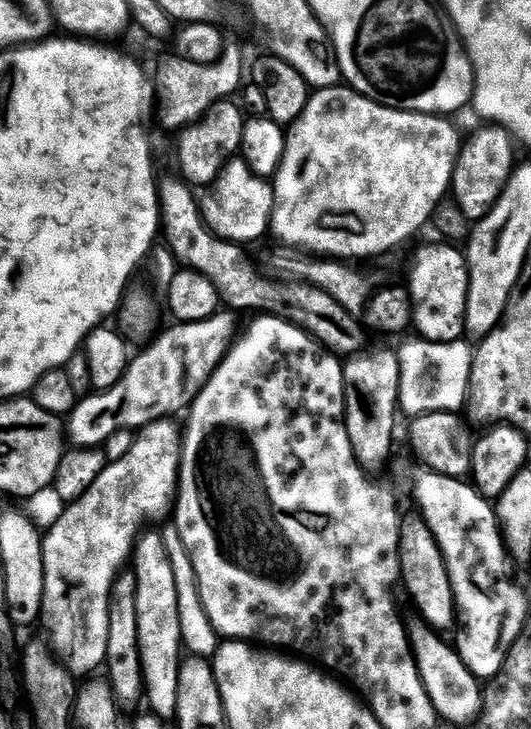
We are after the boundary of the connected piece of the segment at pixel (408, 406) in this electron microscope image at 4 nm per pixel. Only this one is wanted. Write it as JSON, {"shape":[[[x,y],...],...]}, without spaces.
{"shape":[[[411,338],[398,348],[400,361],[400,395],[398,408],[408,418],[431,412],[459,413],[468,402],[468,378],[472,373],[473,345],[463,344],[460,338],[443,344]]]}

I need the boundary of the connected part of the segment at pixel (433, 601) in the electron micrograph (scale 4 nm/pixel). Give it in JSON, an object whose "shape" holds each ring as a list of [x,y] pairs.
{"shape":[[[414,516],[401,527],[400,539],[400,578],[399,583],[408,594],[413,606],[425,621],[424,624],[433,631],[445,632],[455,625],[455,601],[452,599],[448,582],[448,572],[445,570],[444,559],[427,524]]]}

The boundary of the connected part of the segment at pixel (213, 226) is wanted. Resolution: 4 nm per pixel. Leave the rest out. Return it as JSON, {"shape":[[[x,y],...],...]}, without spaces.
{"shape":[[[236,158],[225,164],[215,181],[207,185],[205,192],[208,193],[204,197],[201,195],[198,200],[200,215],[203,216],[208,231],[217,238],[244,246],[247,240],[256,240],[263,232],[269,231],[272,223],[272,184],[265,177],[253,175],[243,159]]]}

